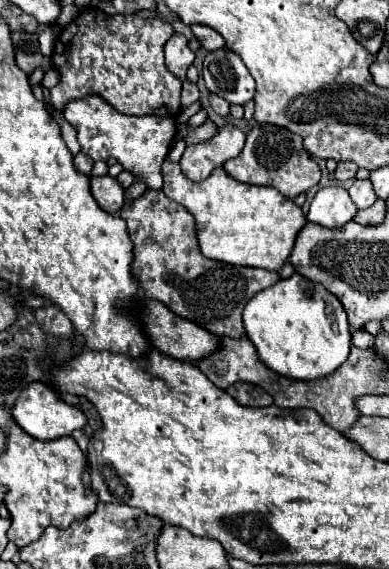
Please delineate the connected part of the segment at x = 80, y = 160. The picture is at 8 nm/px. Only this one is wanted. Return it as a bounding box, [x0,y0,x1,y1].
[73,151,93,175]

